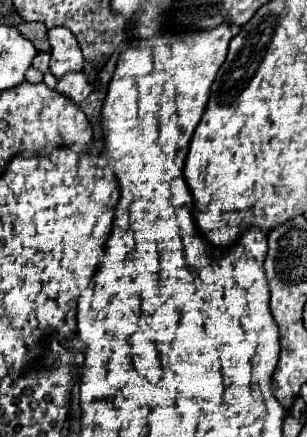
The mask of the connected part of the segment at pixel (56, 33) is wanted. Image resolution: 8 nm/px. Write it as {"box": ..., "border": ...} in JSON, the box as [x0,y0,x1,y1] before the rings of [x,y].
{"box":[47,26,83,80],"border":[[[55,26],[55,28],[49,28],[47,36],[49,36],[49,44],[51,44],[49,70],[53,72],[53,76],[57,80],[63,78],[71,70],[81,70],[83,68],[81,48],[79,48],[77,40],[73,38],[73,34],[69,30],[65,30],[61,26]]]}

